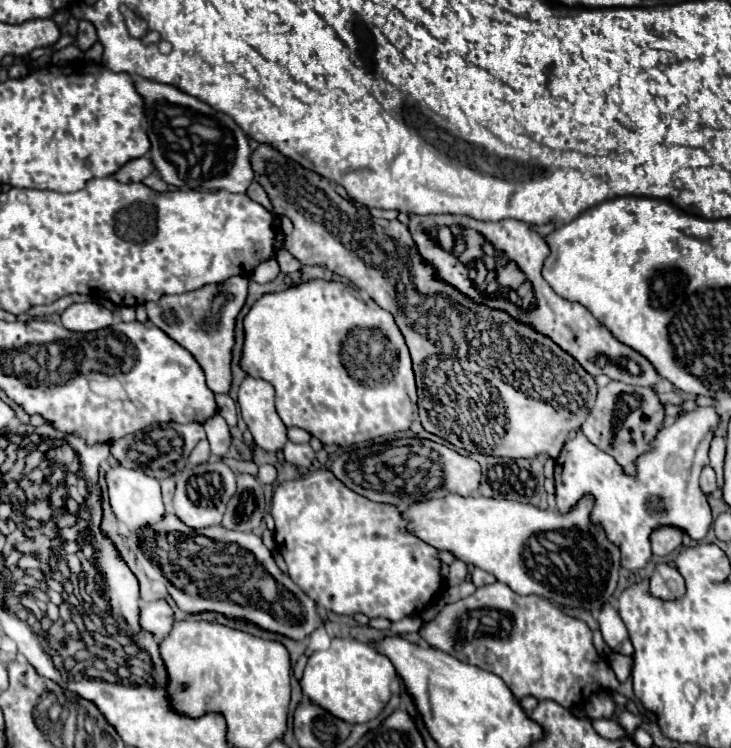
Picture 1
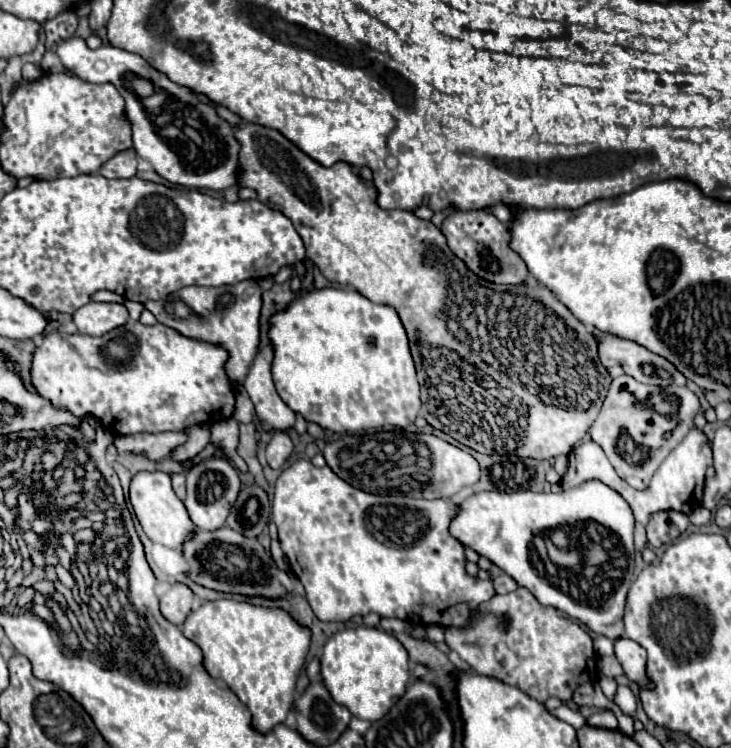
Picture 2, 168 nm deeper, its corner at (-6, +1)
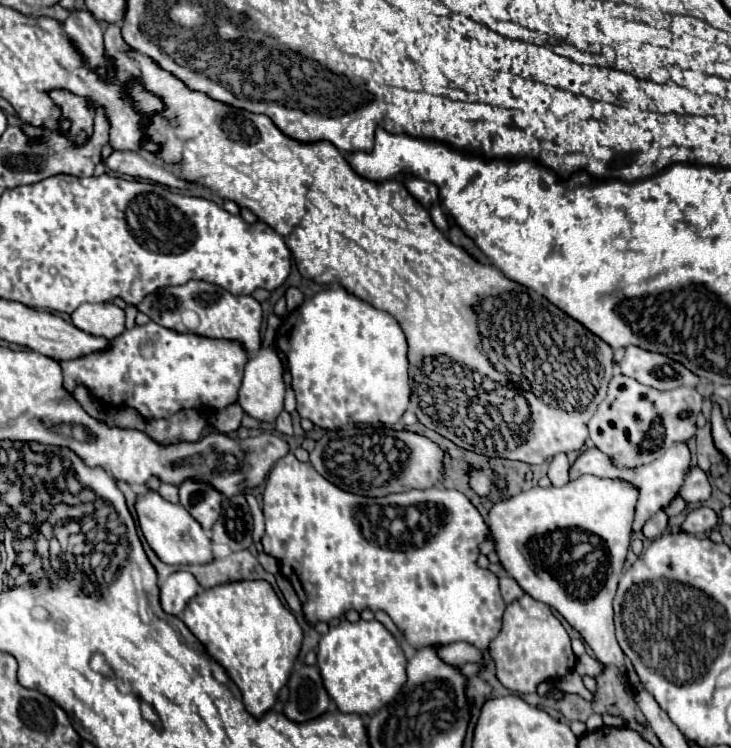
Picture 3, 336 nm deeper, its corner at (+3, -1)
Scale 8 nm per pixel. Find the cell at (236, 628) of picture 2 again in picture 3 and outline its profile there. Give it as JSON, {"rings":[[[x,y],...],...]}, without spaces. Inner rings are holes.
{"rings":[[[243,581],[205,589],[193,597],[181,619],[205,647],[207,655],[215,659],[239,687],[245,709],[253,717],[259,719],[273,709],[279,689],[287,683],[289,671],[299,655],[303,629],[295,615],[281,605],[267,581]]]}

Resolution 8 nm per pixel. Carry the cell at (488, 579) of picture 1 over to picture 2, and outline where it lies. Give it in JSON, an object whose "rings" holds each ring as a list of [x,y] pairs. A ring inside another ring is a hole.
{"rings":[[[506,573],[492,577],[492,581],[494,581],[496,593],[500,593],[500,595],[502,595],[502,593],[512,593],[512,591],[518,589],[518,583],[516,583],[510,575],[506,575]]]}

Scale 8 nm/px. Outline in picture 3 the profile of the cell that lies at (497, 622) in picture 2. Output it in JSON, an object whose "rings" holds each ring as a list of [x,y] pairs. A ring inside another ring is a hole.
{"rings":[[[523,595],[505,607],[501,633],[489,643],[489,653],[495,663],[495,677],[513,693],[537,693],[539,683],[565,677],[577,661],[565,627],[545,603],[539,603],[529,595]]]}

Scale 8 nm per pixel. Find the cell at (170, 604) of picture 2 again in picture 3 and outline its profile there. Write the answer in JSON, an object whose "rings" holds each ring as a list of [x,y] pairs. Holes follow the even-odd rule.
{"rings":[[[177,571],[161,585],[161,607],[165,613],[179,617],[187,603],[197,595],[197,581],[187,571]]]}

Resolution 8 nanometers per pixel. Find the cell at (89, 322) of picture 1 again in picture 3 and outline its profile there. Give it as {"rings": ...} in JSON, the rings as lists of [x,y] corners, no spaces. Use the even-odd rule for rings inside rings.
{"rings":[[[87,303],[71,313],[73,325],[95,337],[113,339],[125,331],[125,311],[113,303]]]}

